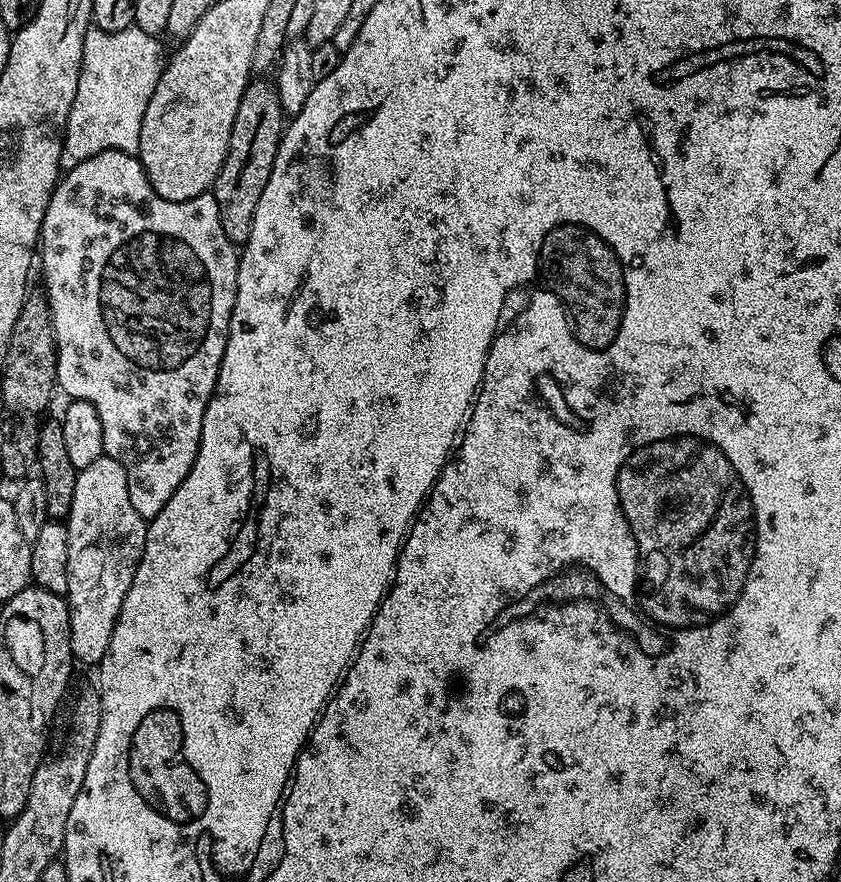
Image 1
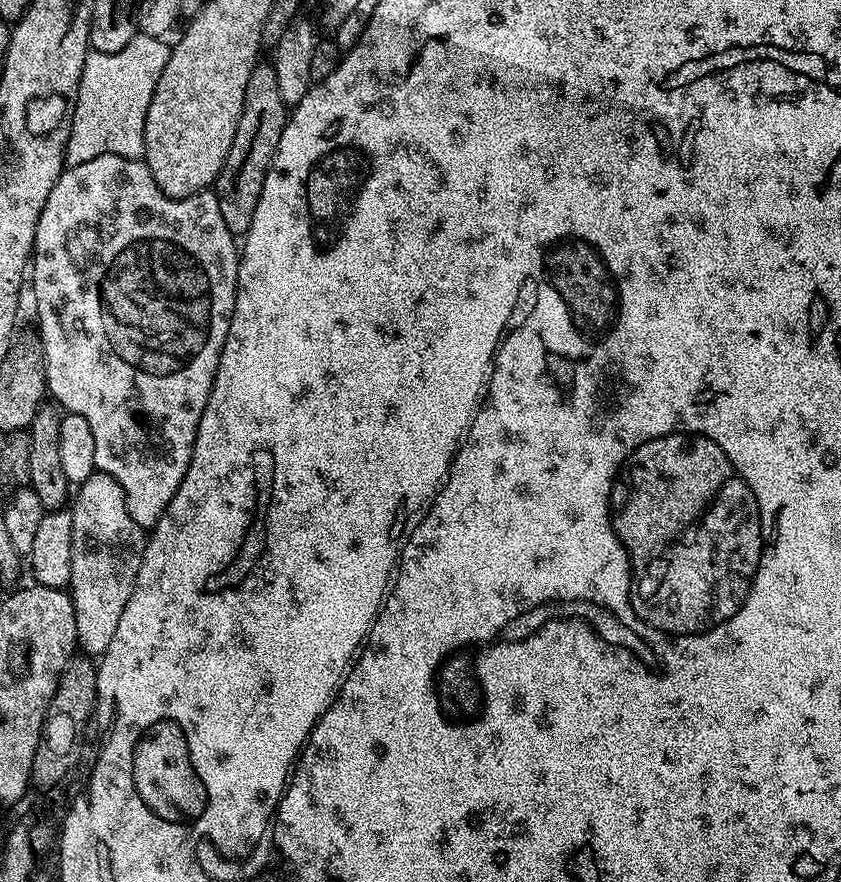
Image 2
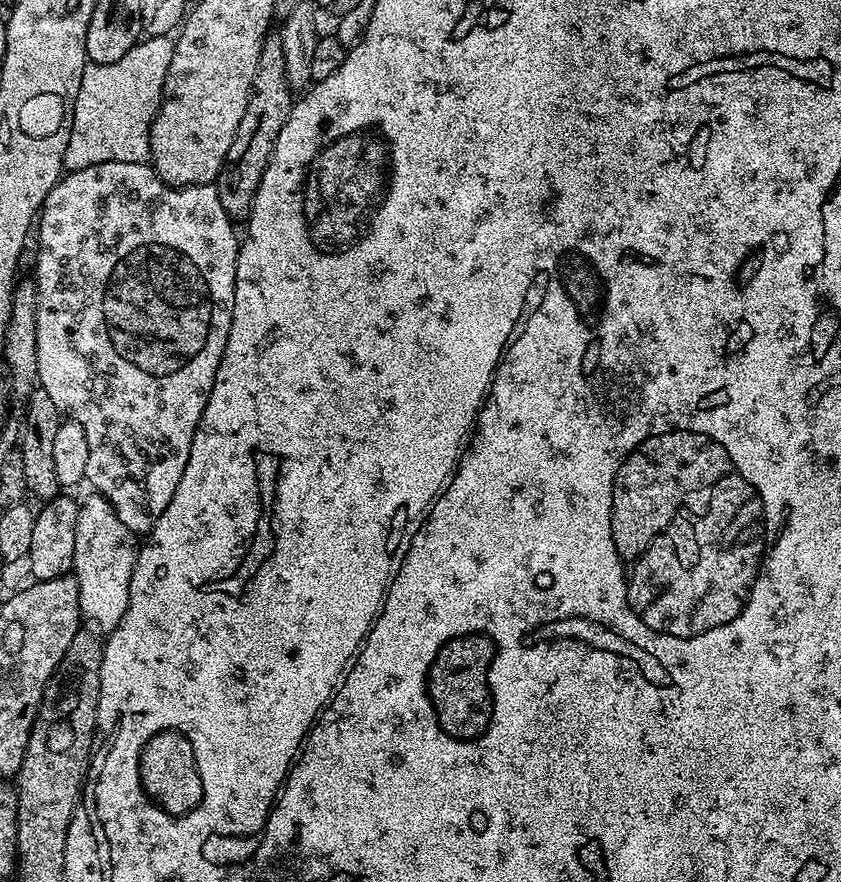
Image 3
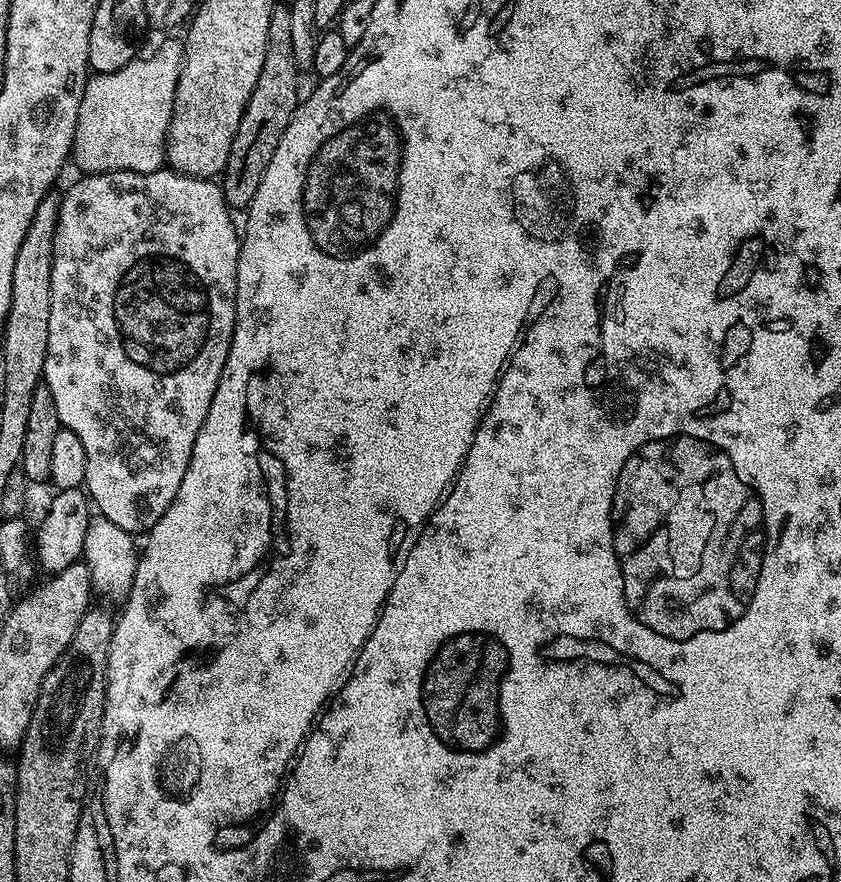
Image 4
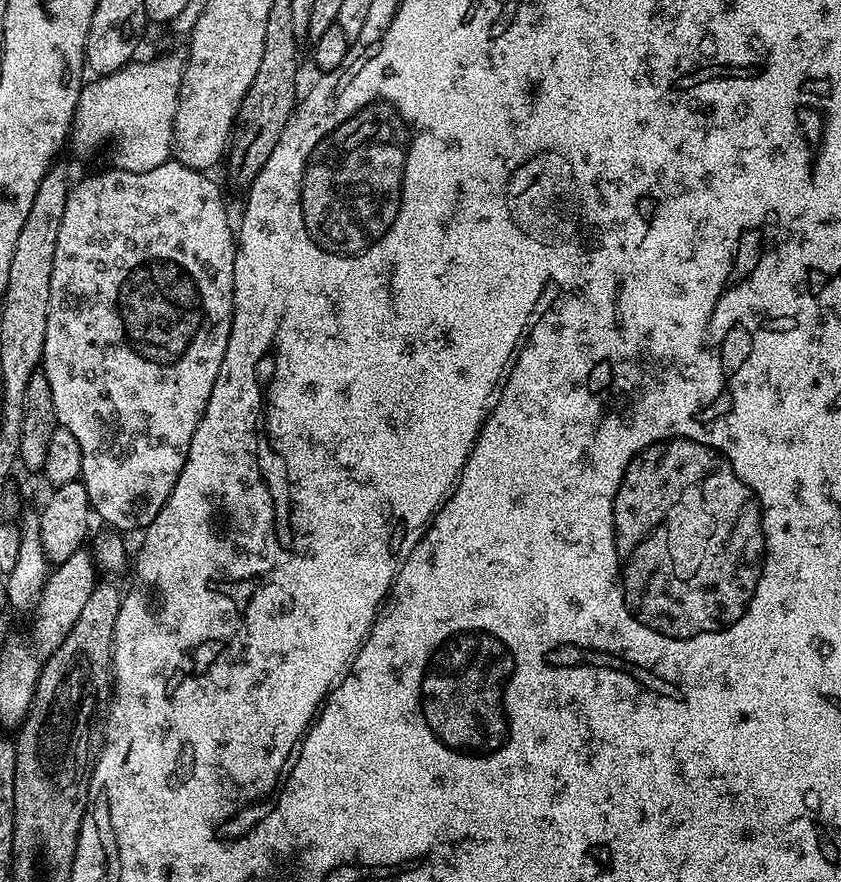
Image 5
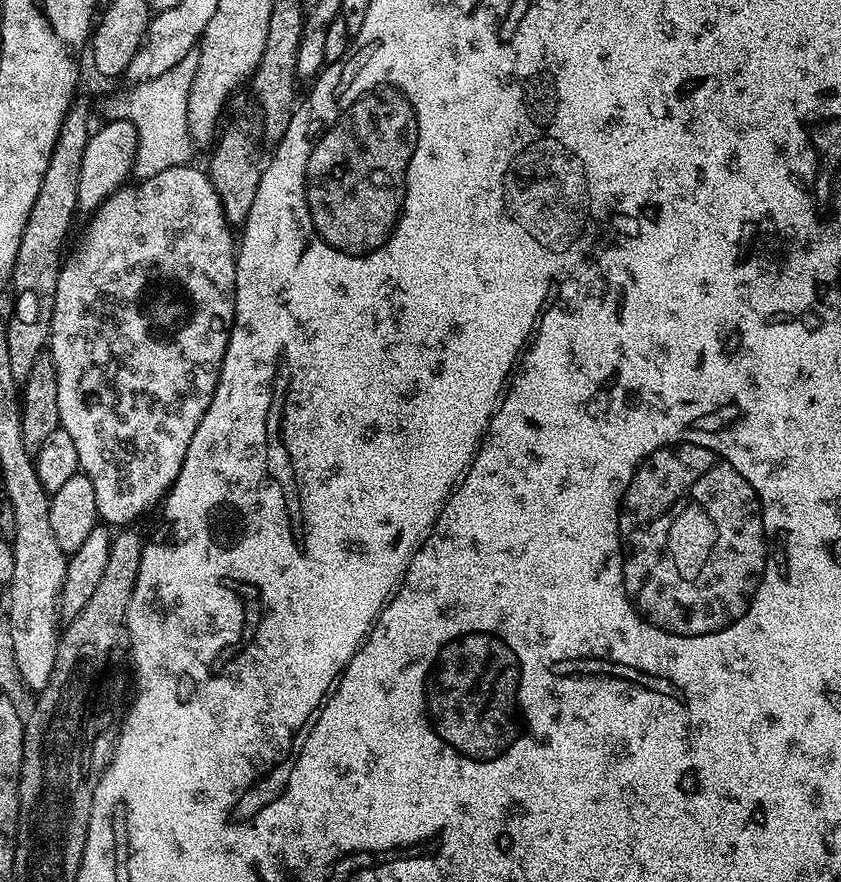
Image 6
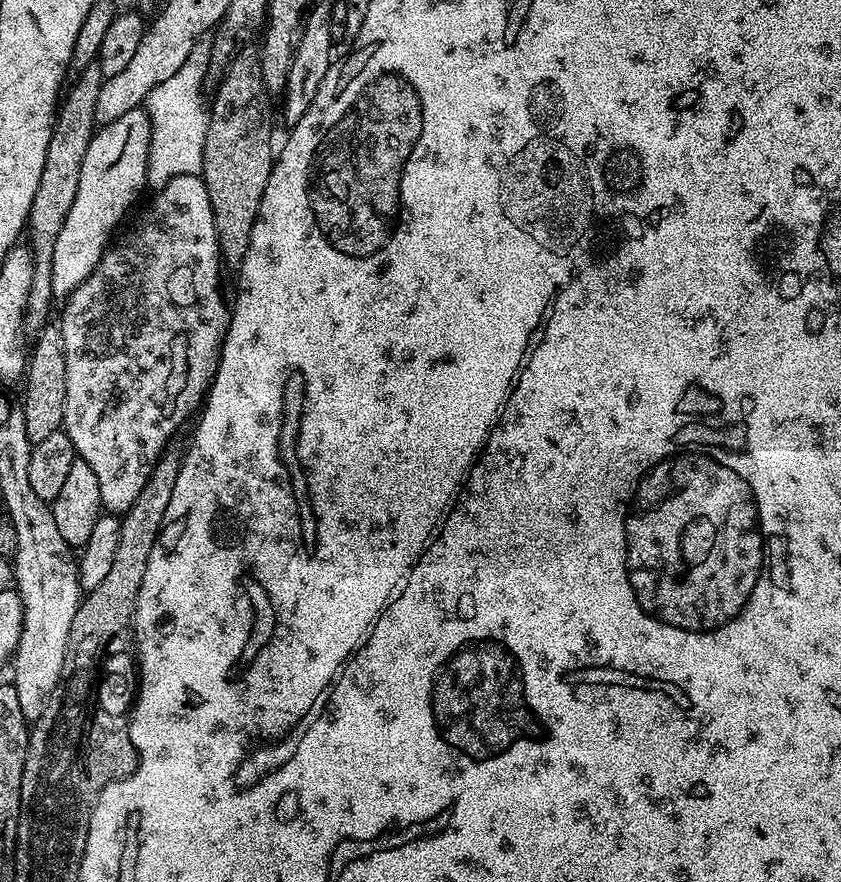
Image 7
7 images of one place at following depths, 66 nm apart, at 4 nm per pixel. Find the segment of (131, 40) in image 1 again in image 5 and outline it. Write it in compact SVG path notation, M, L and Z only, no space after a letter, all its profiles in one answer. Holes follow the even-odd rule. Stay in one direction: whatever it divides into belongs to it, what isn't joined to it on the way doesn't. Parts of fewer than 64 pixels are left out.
M183 51L168 52L157 60L148 60L145 64L133 62L125 68L119 68L111 76L92 78L85 83L76 107L74 121L74 140L84 152L92 152L99 144L104 144L108 136L116 136L115 167L127 172L145 172L162 166L173 155L172 131L176 118L176 107L180 101L180 87L184 77L186 56Z

